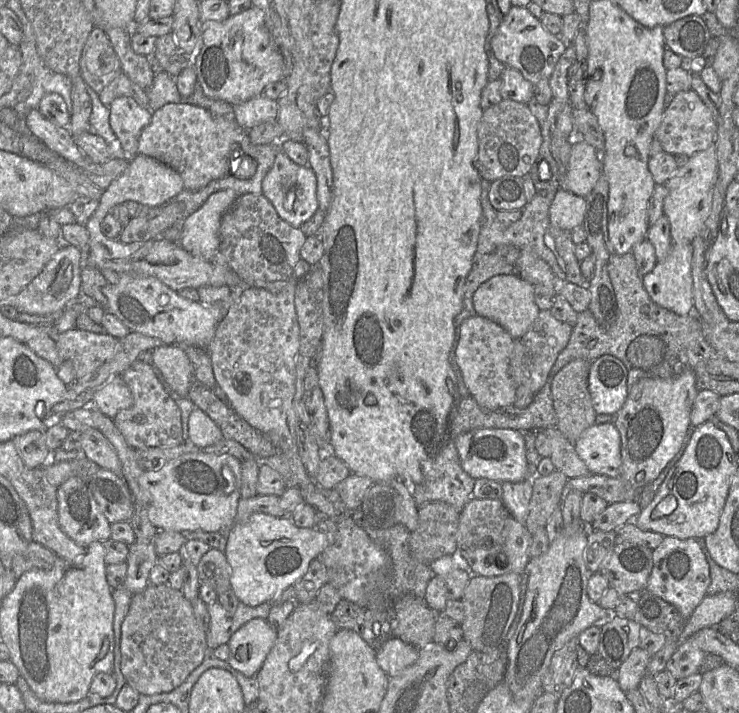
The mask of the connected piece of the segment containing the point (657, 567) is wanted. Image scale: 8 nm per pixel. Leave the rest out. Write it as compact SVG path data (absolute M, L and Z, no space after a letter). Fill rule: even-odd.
M665 537L653 550L653 568L645 589L675 606L687 621L706 596L710 581L709 565L695 538Z

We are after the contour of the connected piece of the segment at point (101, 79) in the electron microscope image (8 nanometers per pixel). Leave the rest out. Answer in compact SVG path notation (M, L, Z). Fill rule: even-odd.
M94 26L81 53L79 66L85 83L101 92L120 72L121 64L105 31Z

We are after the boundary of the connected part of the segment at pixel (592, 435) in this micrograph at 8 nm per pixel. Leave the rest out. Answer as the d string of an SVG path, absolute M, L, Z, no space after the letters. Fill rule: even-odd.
M614 423L589 427L574 442L574 448L591 474L621 475L621 436Z

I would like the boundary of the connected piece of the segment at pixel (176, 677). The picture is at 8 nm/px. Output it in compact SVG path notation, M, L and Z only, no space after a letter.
M168 583L148 584L145 589L133 593L130 606L121 625L121 671L126 683L140 695L171 692L180 686L204 659L207 633L196 619L191 603L180 590Z

